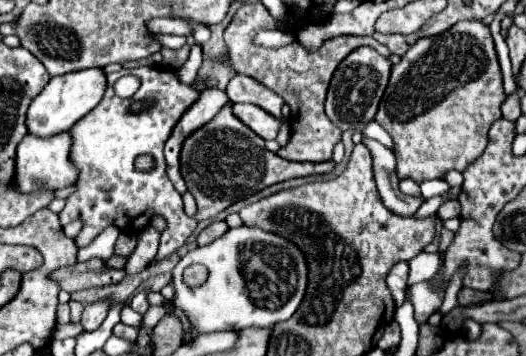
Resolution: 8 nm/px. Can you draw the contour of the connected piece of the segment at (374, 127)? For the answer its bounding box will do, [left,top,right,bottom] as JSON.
[363,120,393,148]

